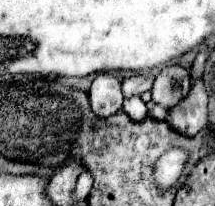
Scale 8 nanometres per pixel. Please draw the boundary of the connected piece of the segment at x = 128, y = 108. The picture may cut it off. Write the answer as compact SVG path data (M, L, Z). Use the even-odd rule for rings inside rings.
M131 97L131 99L125 99L123 101L123 111L135 119L135 121L143 121L145 115L147 115L147 107L145 103L141 101L141 97Z

